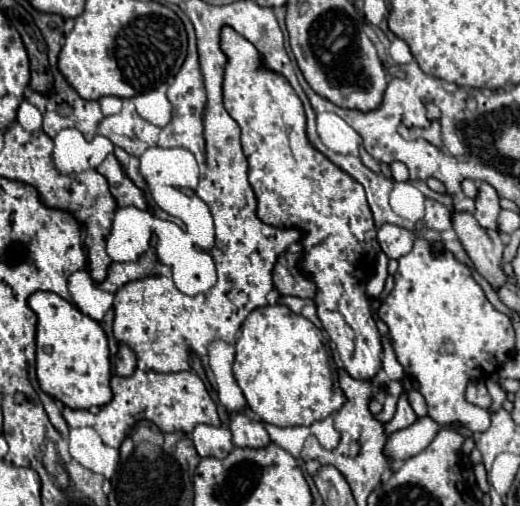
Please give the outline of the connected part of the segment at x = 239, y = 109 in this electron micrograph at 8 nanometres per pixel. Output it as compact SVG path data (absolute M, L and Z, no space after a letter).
M232 28L222 30L220 44L228 56L228 66L224 72L224 106L242 128L242 150L248 158L248 178L258 198L258 216L262 222L272 226L294 226L304 230L304 260L300 268L308 272L318 286L318 318L336 344L346 372L352 378L372 380L382 366L382 344L374 318L370 314L370 300L366 298L364 288L374 272L374 260L380 252L380 244L376 240L376 228L372 222L372 212L368 210L368 202L364 198L364 188L310 146L306 138L304 108L288 80L276 72L266 70L260 64L258 50L248 40L240 38L240 34L236 34Z

